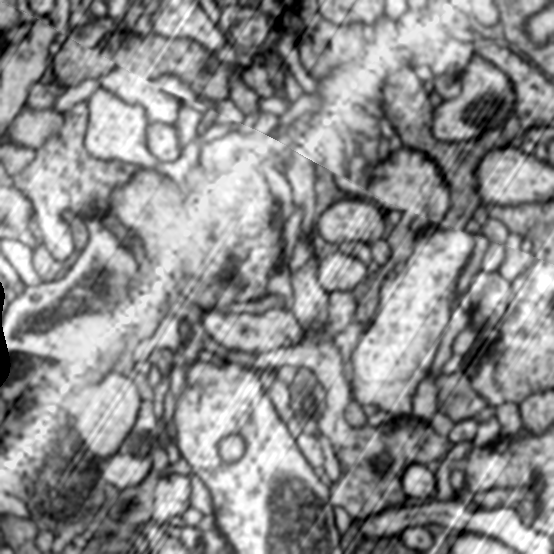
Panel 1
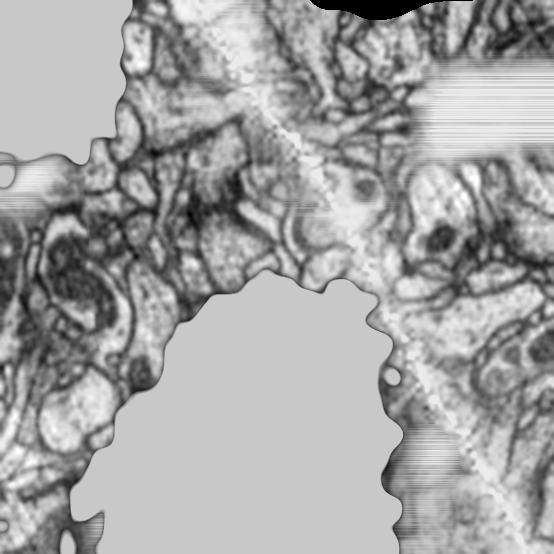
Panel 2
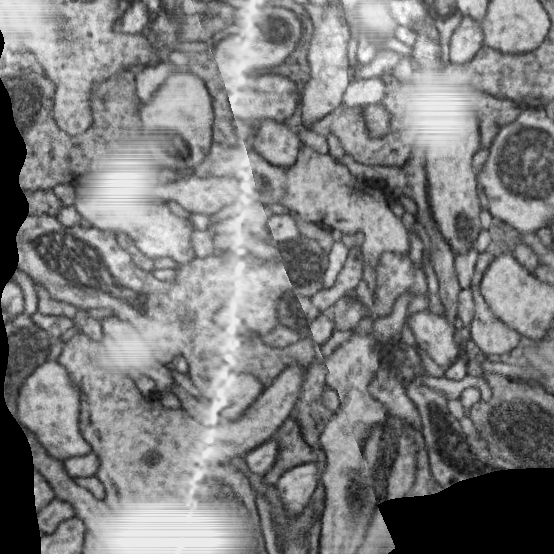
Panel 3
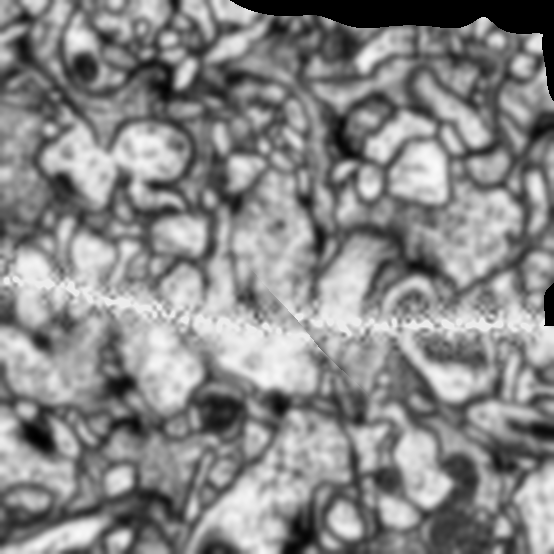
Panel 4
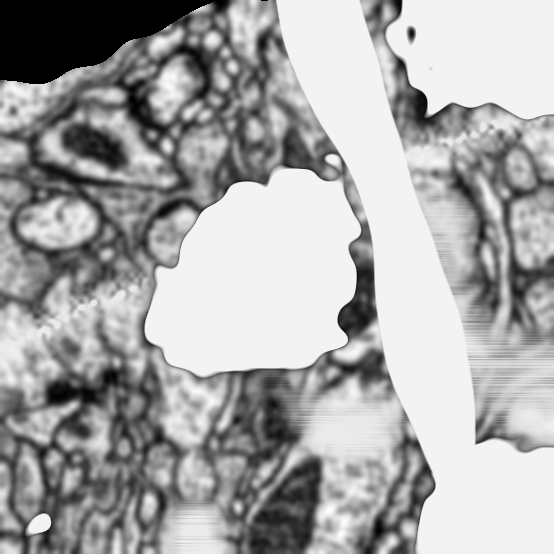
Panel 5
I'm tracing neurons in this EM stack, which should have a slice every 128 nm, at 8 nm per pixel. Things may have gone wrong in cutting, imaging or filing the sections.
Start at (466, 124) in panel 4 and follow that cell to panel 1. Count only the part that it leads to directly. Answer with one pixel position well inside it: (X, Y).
(40, 97)

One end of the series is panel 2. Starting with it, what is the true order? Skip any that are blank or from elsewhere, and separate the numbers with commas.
2, 3, 4, 1, 5

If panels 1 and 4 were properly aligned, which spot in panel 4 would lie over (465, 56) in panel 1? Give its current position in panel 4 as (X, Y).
(100, 25)

